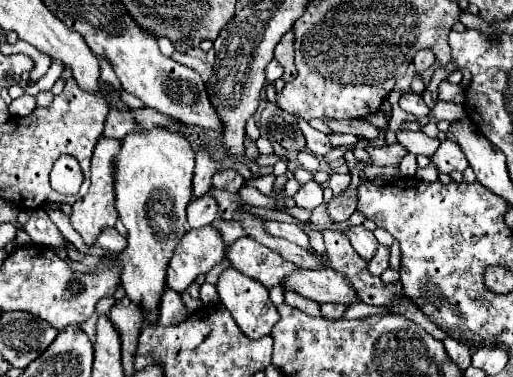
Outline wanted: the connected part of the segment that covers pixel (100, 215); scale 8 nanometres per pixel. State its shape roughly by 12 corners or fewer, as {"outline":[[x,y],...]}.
{"outline":[[99,137],[91,189],[73,205],[71,225],[93,245],[119,217],[115,165],[119,139]]}

